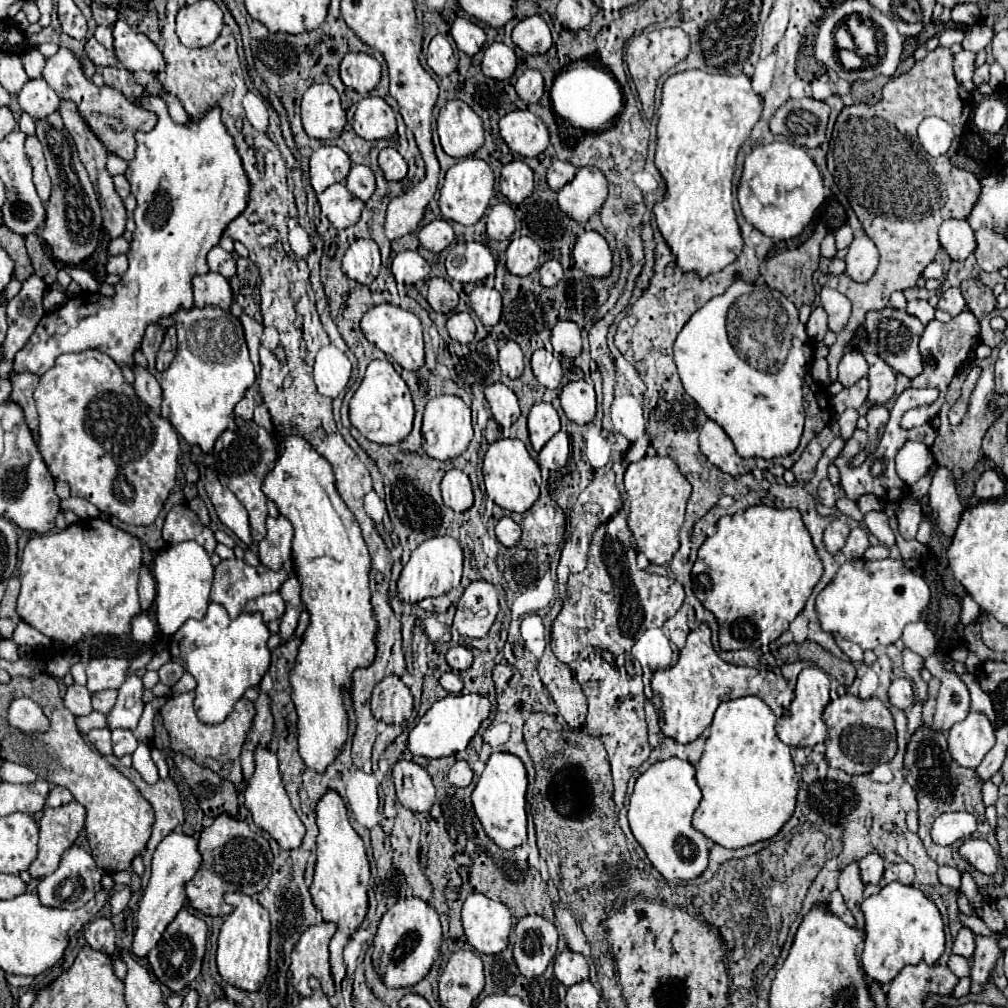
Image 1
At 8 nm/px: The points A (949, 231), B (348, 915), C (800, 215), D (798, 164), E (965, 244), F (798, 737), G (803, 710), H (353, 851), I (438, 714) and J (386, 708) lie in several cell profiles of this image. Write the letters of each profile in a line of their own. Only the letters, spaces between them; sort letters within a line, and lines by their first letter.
A E
B H
C D
F G
I
J

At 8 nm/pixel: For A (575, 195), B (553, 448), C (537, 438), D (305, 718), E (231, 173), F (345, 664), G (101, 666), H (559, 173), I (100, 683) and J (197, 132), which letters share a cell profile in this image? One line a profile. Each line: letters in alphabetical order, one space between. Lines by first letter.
A
B
C
D F
E J
G I
H

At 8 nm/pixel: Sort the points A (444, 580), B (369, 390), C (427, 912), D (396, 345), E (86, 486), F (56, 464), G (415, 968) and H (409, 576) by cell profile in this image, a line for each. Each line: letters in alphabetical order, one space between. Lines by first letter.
A H
B
C G
D
E F

